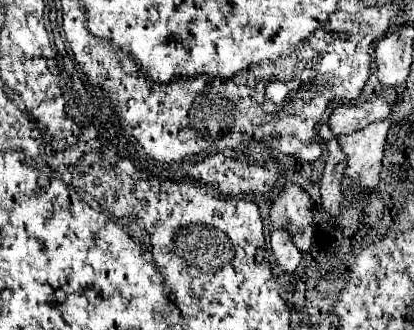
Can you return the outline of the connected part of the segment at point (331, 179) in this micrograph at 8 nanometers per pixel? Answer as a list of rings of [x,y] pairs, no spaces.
[[[327,124],[319,128],[319,138],[327,148],[327,162],[321,178],[321,206],[331,218],[335,218],[341,210],[341,200],[343,200],[341,180],[343,180],[345,156],[337,144],[337,138],[331,136],[331,130],[327,128]]]

